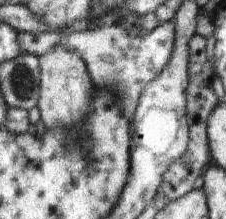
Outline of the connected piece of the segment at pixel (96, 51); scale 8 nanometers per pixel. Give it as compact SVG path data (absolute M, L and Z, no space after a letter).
M175 18L159 24L145 37L129 35L119 24L76 31L69 35L57 32L18 32L17 37L21 51L25 54L36 55L38 58L49 53L55 45L65 45L67 49L76 51L85 62L96 89L107 89L115 93L117 101L121 103L121 113L131 120L145 85L149 85L169 63L175 43Z

